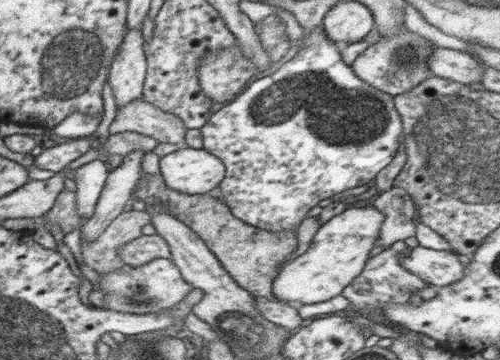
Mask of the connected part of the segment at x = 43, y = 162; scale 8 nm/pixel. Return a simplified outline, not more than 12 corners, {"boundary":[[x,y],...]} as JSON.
{"boundary":[[86,137],[43,149],[34,165],[59,173],[91,146]]}

